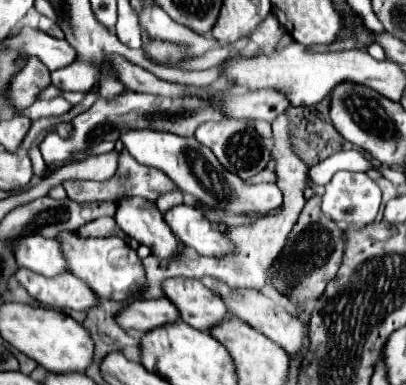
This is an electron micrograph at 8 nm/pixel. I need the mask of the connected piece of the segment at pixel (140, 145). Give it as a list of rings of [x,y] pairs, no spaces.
[[[126,130],[120,140],[124,148],[144,166],[152,166],[162,170],[172,182],[186,194],[192,194],[206,206],[222,208],[226,212],[242,214],[242,212],[266,212],[282,204],[282,192],[276,184],[256,184],[246,186],[236,174],[228,172],[212,154],[212,150],[200,144],[196,138],[184,138],[158,130]]]

